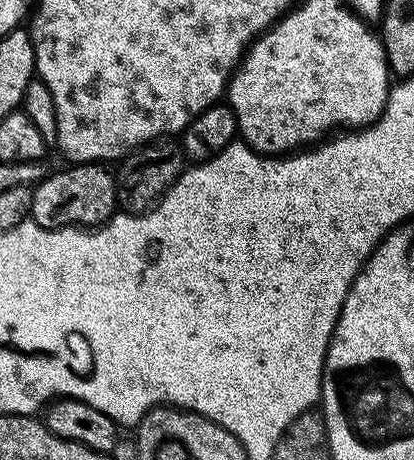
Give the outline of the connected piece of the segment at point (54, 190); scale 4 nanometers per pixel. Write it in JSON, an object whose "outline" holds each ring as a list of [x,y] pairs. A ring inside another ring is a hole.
{"outline":[[[96,162],[69,164],[58,174],[50,173],[32,187],[29,218],[48,230],[58,228],[96,228],[108,222],[118,209],[117,180],[108,165]]]}

